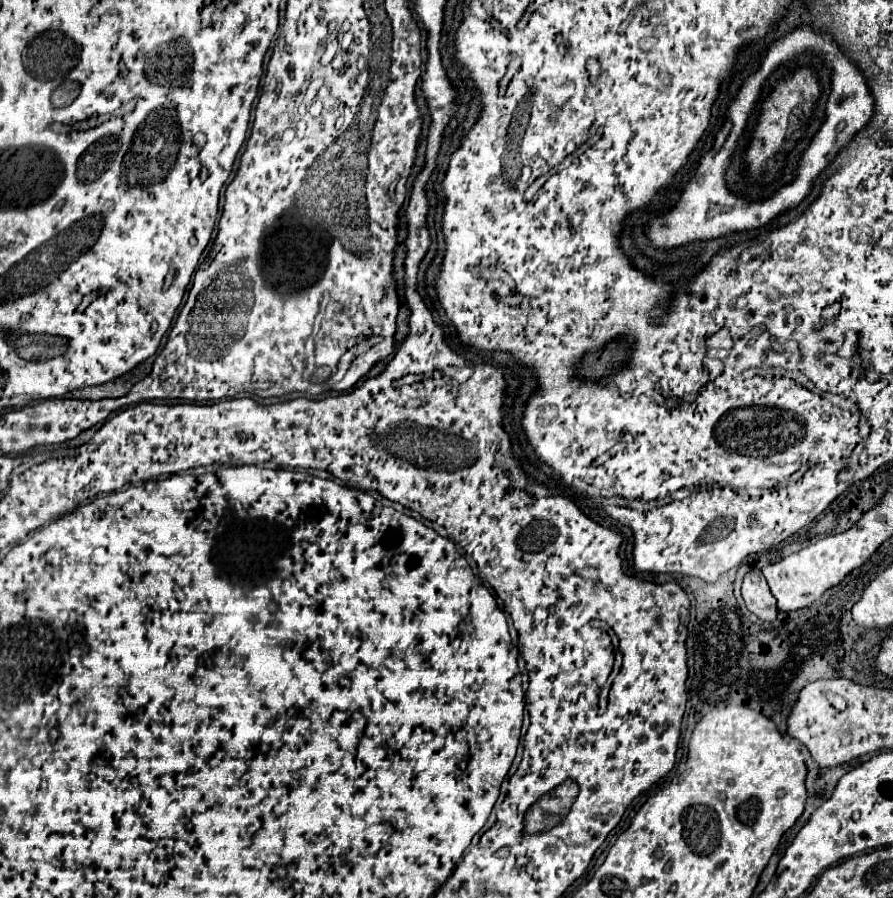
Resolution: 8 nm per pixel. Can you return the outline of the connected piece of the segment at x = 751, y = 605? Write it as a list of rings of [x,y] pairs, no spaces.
[[[749,571],[743,579],[741,585],[741,595],[745,599],[747,609],[757,615],[761,621],[769,623],[777,619],[777,605],[775,605],[775,597],[771,595],[767,581],[763,577],[761,571]]]

